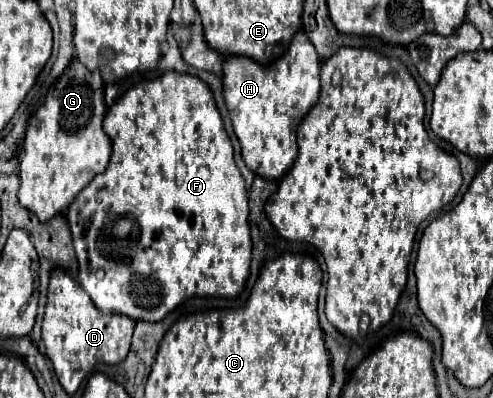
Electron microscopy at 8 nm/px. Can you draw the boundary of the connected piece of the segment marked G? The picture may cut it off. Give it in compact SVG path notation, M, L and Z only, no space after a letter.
M72 61L68 69L58 77L58 81L48 89L44 103L30 117L26 137L24 137L24 153L20 159L20 191L18 201L22 207L32 211L40 221L50 221L56 213L68 209L68 205L76 199L76 195L106 169L110 161L112 143L110 137L102 129L102 121L106 115L104 103L104 81L100 73L88 71L80 61Z

